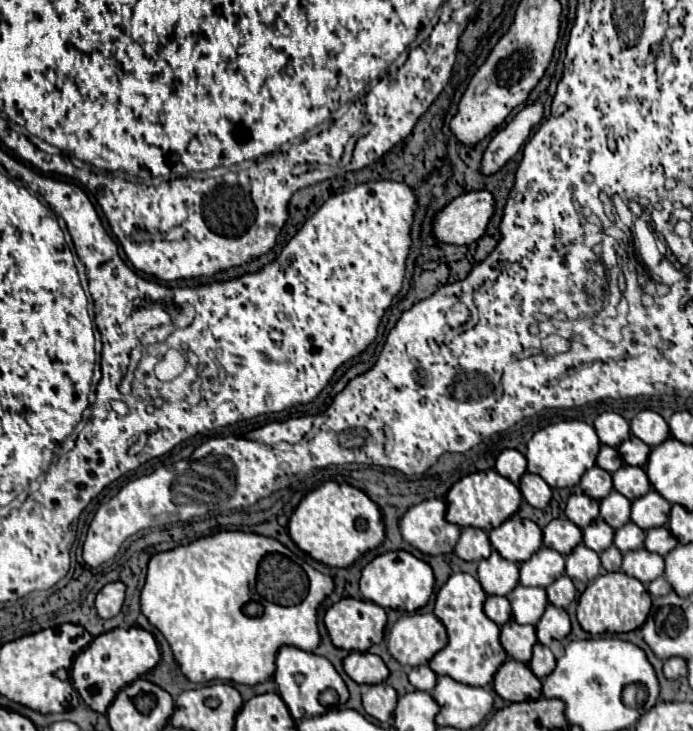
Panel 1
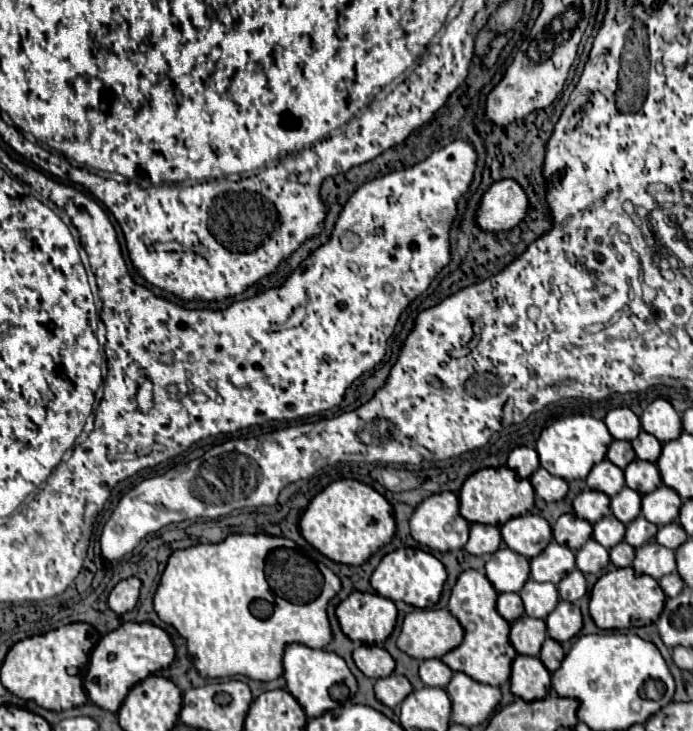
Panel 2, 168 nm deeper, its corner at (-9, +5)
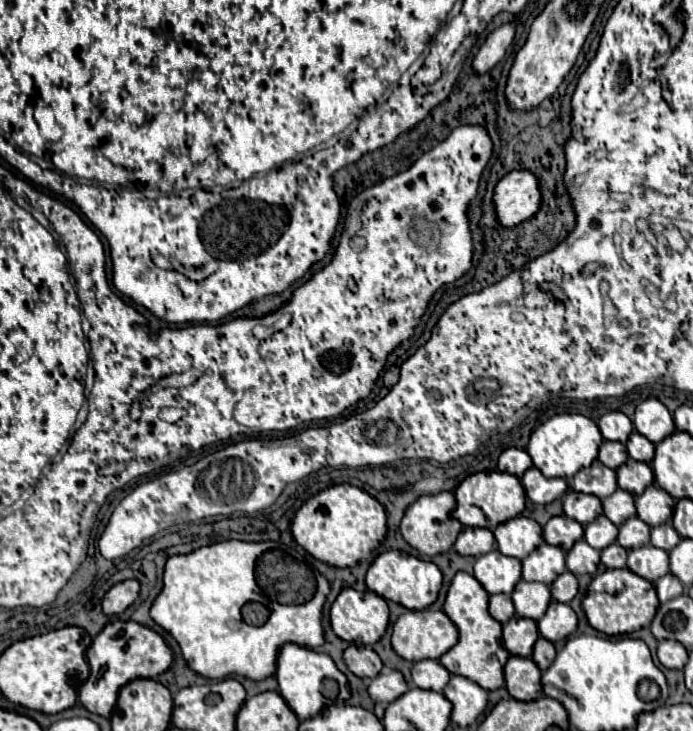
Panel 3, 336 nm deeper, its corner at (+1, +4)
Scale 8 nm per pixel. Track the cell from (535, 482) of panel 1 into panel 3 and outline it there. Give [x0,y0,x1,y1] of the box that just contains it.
[521,467,567,503]

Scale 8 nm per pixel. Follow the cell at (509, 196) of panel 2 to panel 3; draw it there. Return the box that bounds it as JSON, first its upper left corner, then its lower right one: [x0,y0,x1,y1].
[493,171,539,227]

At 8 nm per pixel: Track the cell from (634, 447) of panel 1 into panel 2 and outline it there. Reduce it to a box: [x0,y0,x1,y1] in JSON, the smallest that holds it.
[631,432,661,462]

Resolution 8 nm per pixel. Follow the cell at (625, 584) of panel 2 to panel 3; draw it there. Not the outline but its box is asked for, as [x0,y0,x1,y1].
[583,567,659,635]

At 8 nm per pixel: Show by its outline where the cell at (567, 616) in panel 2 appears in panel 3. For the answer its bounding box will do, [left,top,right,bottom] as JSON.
[537,601,577,643]

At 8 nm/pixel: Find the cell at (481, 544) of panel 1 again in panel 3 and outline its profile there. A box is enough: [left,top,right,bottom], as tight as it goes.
[455,527,495,557]

